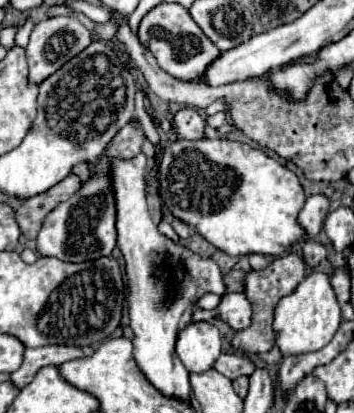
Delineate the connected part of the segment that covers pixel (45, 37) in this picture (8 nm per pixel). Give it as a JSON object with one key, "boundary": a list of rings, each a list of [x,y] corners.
{"boundary":[[[53,16],[53,18],[41,20],[33,28],[29,44],[25,48],[31,82],[35,82],[35,84],[43,82],[43,78],[47,78],[47,74],[53,74],[55,70],[59,70],[59,66],[63,66],[63,62],[71,60],[75,54],[85,50],[91,42],[93,42],[91,32],[73,16]]]}

